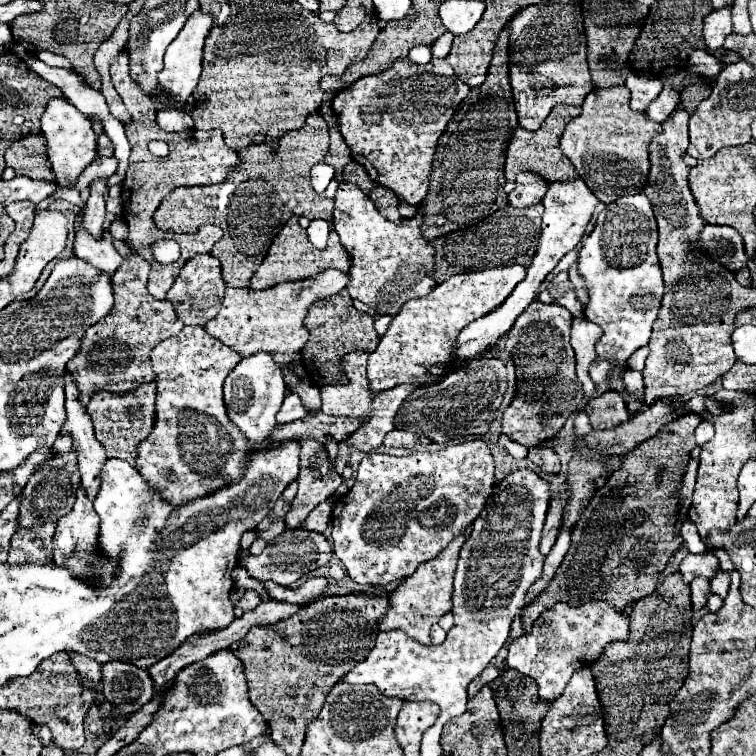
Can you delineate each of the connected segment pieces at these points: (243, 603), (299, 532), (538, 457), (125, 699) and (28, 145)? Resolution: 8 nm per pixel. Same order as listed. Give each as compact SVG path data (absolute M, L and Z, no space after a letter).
M248 590L248 592L246 592L246 594L236 602L236 606L238 606L238 608L242 608L244 612L250 612L250 610L254 610L260 602L262 602L262 598L258 596L258 592Z
M296 528L296 530L284 530L274 540L274 544L268 544L264 548L264 552L260 556L246 556L242 566L248 570L248 576L254 580L260 580L260 582L272 580L280 586L290 586L300 576L304 576L304 574L308 574L320 566L328 566L330 556L332 556L332 548L330 548L328 540L324 538L324 534Z
M534 446L528 450L528 460L536 464L542 472L558 474L560 472L560 458L558 454L548 446Z
M108 662L104 664L102 692L118 714L130 716L140 710L140 706L150 702L154 686L146 670L126 662Z
M42 134L16 140L6 150L6 164L12 166L18 176L28 176L32 180L54 180Z

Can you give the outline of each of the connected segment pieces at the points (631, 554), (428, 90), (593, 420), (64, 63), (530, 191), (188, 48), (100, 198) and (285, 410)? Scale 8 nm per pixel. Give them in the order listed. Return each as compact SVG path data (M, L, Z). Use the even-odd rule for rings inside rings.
M686 414L684 418L678 418L676 422L670 422L650 438L648 442L642 442L628 458L622 458L622 470L614 472L606 478L606 484L594 494L588 508L582 512L578 524L572 528L572 546L556 570L554 578L548 582L544 592L522 612L522 628L524 634L528 634L546 610L550 610L558 602L566 602L568 606L582 606L586 602L608 602L618 612L624 612L624 608L648 594L654 592L658 584L658 576L664 572L668 558L680 548L682 536L676 532L676 514L678 514L678 502L676 494L680 490L680 482L684 476L684 468L690 460L690 452L696 446L694 440L694 428L700 424L698 414Z
M402 58L396 60L388 70L374 76L364 76L352 86L338 92L332 108L340 118L340 132L348 148L352 150L354 162L362 164L374 182L390 188L400 200L418 206L428 194L432 160L440 134L446 130L450 118L454 116L460 102L468 96L468 92L470 88L462 80L458 80L446 60L432 58L426 66L418 66L408 58Z
M604 392L602 396L590 400L584 406L593 429L611 429L630 419L622 394L618 392Z
M43 51L37 54L37 57L42 60L44 63L48 64L49 66L55 66L55 67L65 67L68 68L70 70L72 70L72 72L74 72L74 74L78 74L69 64L69 61L67 58L64 58L61 55L56 55L54 53L50 53L47 51Z
M520 172L516 176L516 188L508 194L508 204L516 206L516 208L534 206L534 204L542 202L546 190L548 190L548 182L540 174Z
M196 10L186 20L184 28L180 30L180 34L176 36L176 40L168 46L168 50L164 54L164 70L160 72L160 78L158 78L160 80L160 88L164 92L168 92L178 104L184 104L192 96L192 92L194 92L194 88L196 88L196 84L200 80L202 48L204 48L204 40L208 36L210 28L212 28L212 14Z
M96 178L90 184L90 198L86 202L86 208L82 210L84 228L96 240L100 240L102 238L102 232L104 232L104 214L106 214L106 208L104 208L104 192L108 190L106 182L108 182L108 178Z
M286 394L284 404L282 404L280 412L276 414L276 422L278 422L278 426L282 426L282 424L294 422L294 420L302 420L304 416L306 416L306 410L300 404L300 398L296 394Z

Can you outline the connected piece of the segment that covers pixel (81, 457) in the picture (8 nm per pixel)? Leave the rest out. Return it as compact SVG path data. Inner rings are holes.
M66 374L66 410L68 418L64 422L64 432L68 432L74 440L82 486L86 490L86 496L94 500L100 490L100 470L108 458L100 442L96 442L92 422L86 414L86 408L78 400L78 390L70 374Z

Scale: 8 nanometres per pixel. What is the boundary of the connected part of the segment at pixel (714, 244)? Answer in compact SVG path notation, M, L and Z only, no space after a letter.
M706 224L702 234L702 246L708 252L708 256L722 266L726 266L732 272L738 272L740 268L746 266L748 256L742 246L742 238L734 228L724 228L724 226L712 226Z

